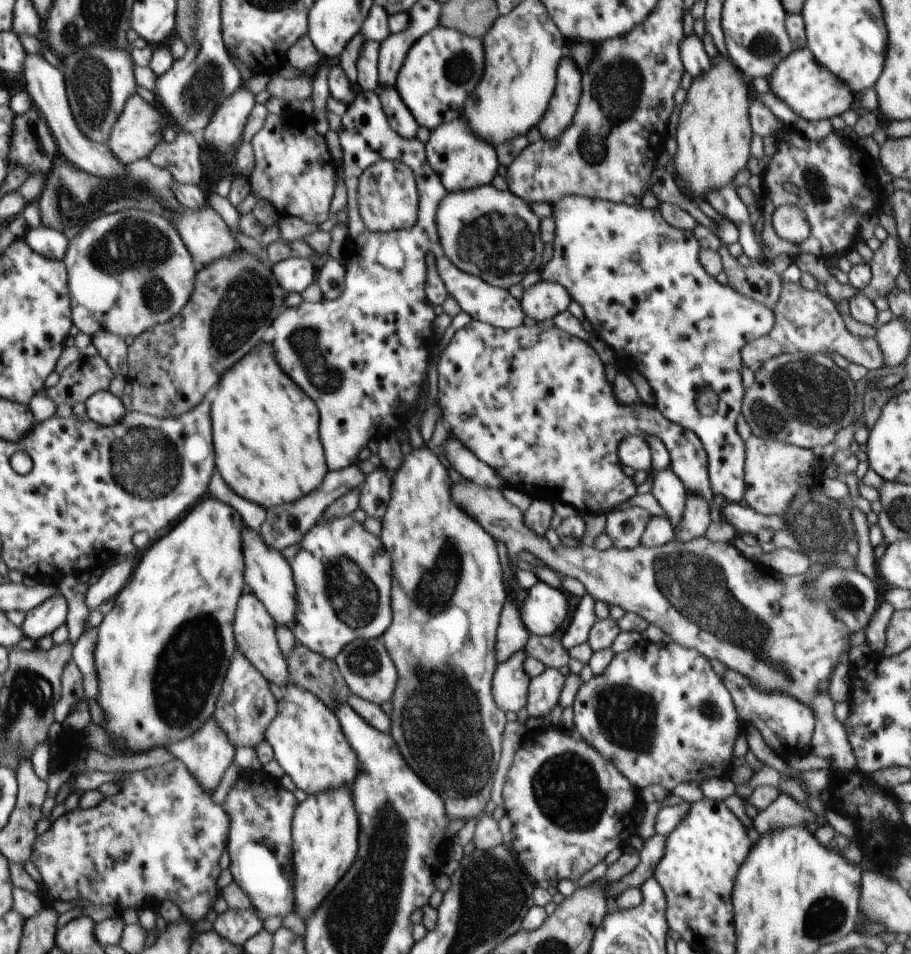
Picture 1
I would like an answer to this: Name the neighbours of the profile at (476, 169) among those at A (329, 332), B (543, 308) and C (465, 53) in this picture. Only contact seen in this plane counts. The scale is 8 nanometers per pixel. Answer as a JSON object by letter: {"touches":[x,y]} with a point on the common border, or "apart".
{"A":{"touches":[433,169]},"B":"apart","C":{"touches":[446,122]}}

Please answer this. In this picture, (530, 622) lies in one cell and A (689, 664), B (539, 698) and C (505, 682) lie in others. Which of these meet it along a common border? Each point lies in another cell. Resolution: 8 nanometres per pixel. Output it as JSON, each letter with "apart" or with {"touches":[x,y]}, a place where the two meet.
{"A":"apart","B":"apart","C":"apart"}

